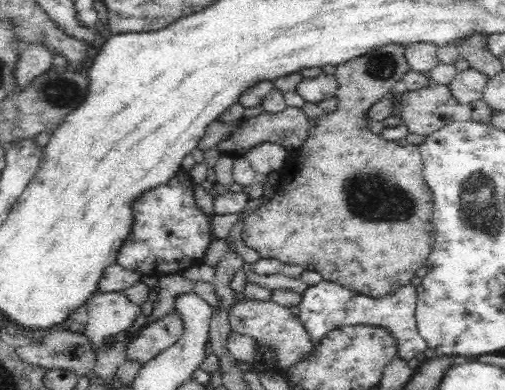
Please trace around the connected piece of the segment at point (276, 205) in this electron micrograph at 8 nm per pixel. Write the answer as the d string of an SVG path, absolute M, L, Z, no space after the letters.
M385 44L337 66L334 73L337 78L334 95L338 99L337 107L318 116L317 125L311 127L305 143L291 151L283 167L289 171L290 181L285 181L267 203L259 205L243 219L240 237L261 258L300 265L305 271L321 274L323 280L344 284L353 291L374 297L384 296L397 291L402 284L409 284L417 271L426 265L436 233L431 219L434 197L421 170L420 152L371 133L367 123L369 107L390 95L395 83L411 70L404 57L405 51L404 44Z

